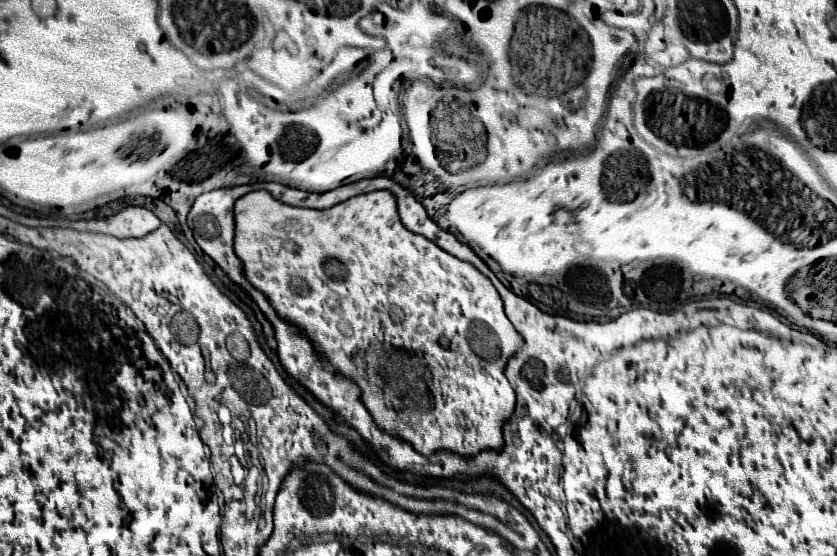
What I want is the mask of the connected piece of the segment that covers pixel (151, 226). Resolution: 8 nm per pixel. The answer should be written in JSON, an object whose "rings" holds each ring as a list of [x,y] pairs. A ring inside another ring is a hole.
{"rings":[[[126,206],[118,214],[110,218],[100,218],[100,232],[110,234],[116,238],[140,238],[148,232],[156,230],[160,226],[160,220],[142,206]]]}

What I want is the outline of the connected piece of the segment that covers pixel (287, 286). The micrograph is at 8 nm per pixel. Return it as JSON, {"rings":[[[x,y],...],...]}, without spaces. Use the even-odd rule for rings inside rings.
{"rings":[[[258,190],[236,200],[234,220],[234,252],[242,260],[248,282],[276,306],[282,320],[294,324],[310,338],[320,356],[344,378],[360,386],[362,402],[382,432],[412,444],[422,456],[432,456],[438,450],[450,450],[464,458],[472,458],[482,450],[502,452],[502,430],[516,408],[516,392],[504,370],[508,360],[524,346],[524,338],[508,320],[498,290],[476,266],[404,228],[396,198],[390,191],[372,191],[328,210],[310,210],[288,206],[274,200],[268,192]],[[400,311],[404,319],[392,319],[396,316],[394,312]],[[374,338],[381,344],[382,366],[390,376],[396,374],[396,394],[384,394],[384,400],[372,384],[356,374],[356,366],[350,360],[352,354],[368,348]],[[392,354],[398,354],[400,360],[391,360]],[[412,394],[430,394],[432,400],[428,396],[416,396],[412,406],[404,406],[402,410],[392,408],[408,402]]]}

